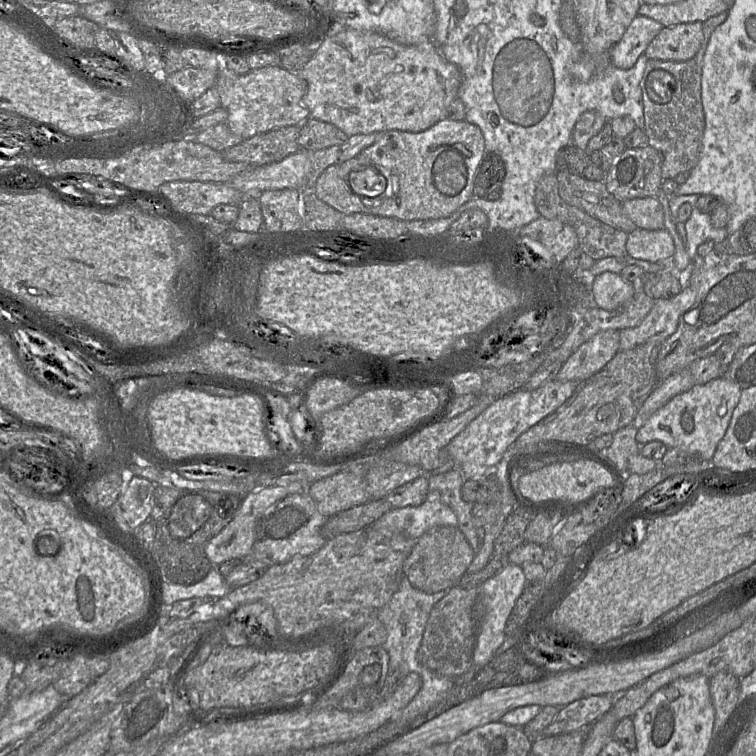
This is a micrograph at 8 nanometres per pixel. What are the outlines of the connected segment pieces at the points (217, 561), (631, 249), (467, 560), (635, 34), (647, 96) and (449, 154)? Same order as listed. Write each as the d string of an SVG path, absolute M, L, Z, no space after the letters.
M295 481L285 485L264 487L248 493L242 498L240 507L233 519L216 536L204 544L203 551L205 556L213 566L219 566L229 559L243 559L248 556L256 538L257 522L264 512L290 494L306 493L309 485L311 484Z
M636 228L628 233L626 251L629 257L652 263L669 263L675 253L674 240L665 229Z
M439 526L424 533L416 540L403 564L403 574L411 585L427 594L450 589L467 572L474 559L473 550L458 527Z
M634 18L621 40L609 51L611 65L624 70L633 67L662 28L662 24L652 19Z
M727 12L703 23L703 41L697 54L687 61L648 60L641 82L644 131L650 147L662 154L663 180L674 180L682 172L690 172L698 163L705 117L701 100L703 57L712 32L727 18Z
M441 119L422 132L378 133L378 139L354 158L363 165L357 166L347 179L339 176L339 164L329 166L317 179L314 192L321 201L345 215L362 213L403 221L445 218L473 197L475 180L485 156L484 137L477 125L465 120Z

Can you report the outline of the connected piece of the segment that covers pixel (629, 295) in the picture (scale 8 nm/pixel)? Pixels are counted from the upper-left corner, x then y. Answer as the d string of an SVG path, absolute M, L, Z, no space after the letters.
M603 272L592 283L592 296L596 305L614 311L627 304L637 293L635 286L624 281L619 274Z

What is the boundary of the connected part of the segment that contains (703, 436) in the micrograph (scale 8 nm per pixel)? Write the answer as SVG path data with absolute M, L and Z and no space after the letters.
M725 376L705 384L696 384L674 396L651 415L638 429L636 441L640 446L651 441L660 441L667 448L679 449L690 457L712 460L719 442L727 431L733 411L740 401L741 391L739 385Z

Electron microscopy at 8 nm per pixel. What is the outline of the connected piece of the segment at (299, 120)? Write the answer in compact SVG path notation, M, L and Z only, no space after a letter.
M279 66L250 70L245 75L220 71L216 88L221 107L228 112L227 125L242 140L287 126L300 126L310 118L310 112L303 104L307 92L306 81Z

